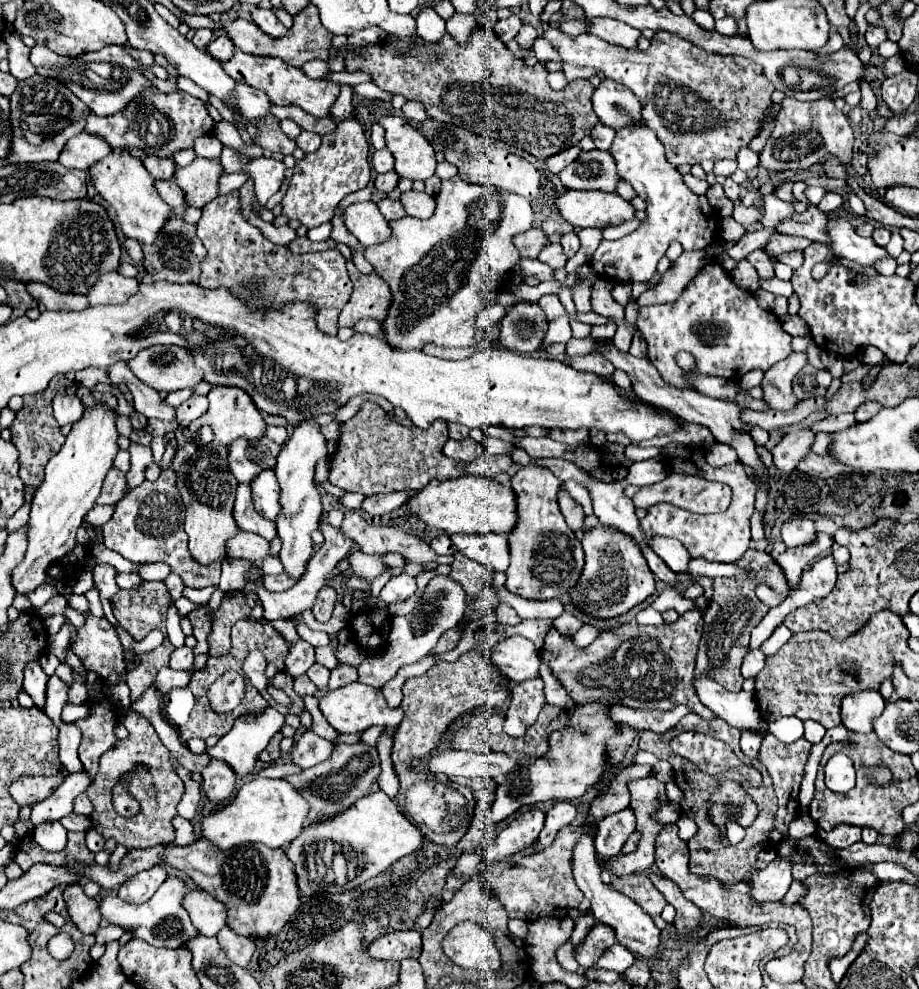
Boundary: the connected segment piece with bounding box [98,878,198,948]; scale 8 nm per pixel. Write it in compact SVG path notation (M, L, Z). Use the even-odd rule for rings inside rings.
M168 878L156 894L144 902L144 904L128 904L120 900L116 894L106 894L100 898L100 914L104 920L108 920L114 926L122 926L124 930L130 930L134 938L140 938L152 946L164 946L164 948L180 948L186 940L192 936L198 936L196 928L192 928L192 922L188 920L188 912L180 906L180 900L184 898L184 892L188 892L188 886L178 878Z

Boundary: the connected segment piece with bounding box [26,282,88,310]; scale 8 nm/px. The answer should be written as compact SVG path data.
M26 282L26 290L32 298L42 302L46 310L82 310L88 308L88 300L80 294L62 294L40 282Z

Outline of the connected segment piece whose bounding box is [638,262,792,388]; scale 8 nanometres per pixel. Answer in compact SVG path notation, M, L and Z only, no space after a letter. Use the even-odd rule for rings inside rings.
M708 262L686 284L684 292L678 296L676 302L642 308L638 312L638 330L648 344L648 360L658 368L664 382L678 388L684 388L682 370L676 366L676 354L680 350L686 350L696 358L698 372L708 376L728 378L728 380L736 380L754 368L760 368L766 372L770 366L774 366L776 362L792 354L792 348L790 348L792 336L782 330L778 318L770 310L762 310L752 292L744 292L742 288L736 288L736 284L728 280L728 272L718 262Z

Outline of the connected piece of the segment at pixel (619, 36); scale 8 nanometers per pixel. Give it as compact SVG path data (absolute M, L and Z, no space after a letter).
M588 18L586 28L590 34L622 48L636 48L636 40L640 36L640 30L612 18Z

